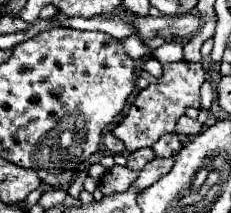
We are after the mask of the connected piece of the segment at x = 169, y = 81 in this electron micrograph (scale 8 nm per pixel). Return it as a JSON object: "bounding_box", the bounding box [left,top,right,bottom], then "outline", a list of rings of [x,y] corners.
{"bounding_box":[112,62,204,152],"outline":[[[174,62],[164,64],[164,74],[156,84],[144,88],[126,118],[112,130],[116,138],[120,138],[126,146],[126,152],[136,152],[140,148],[152,146],[162,134],[174,132],[174,126],[180,116],[186,114],[188,108],[200,108],[200,86],[204,84],[204,68],[198,62]]]}

